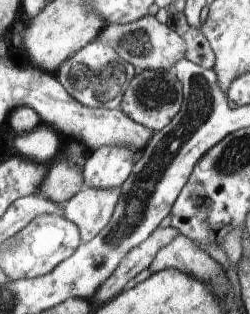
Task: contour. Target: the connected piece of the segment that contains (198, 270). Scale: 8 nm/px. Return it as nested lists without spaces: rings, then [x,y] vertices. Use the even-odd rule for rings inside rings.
[[[184,234],[160,249],[150,266],[150,272],[154,274],[168,268],[178,268],[182,272],[189,272],[194,278],[200,278],[200,282],[206,282],[212,286],[212,290],[216,290],[216,296],[226,292],[222,267]]]

